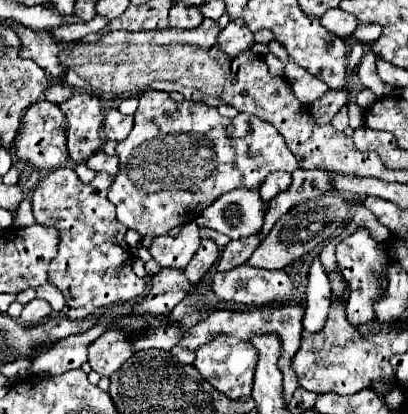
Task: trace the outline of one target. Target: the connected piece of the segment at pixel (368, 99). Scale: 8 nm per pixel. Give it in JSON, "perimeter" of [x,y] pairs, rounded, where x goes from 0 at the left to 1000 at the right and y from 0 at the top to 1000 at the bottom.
{"perimeter":[[[892,213],[882,227],[877,227],[877,237],[873,237],[873,251],[882,256],[882,261],[907,261],[912,251],[922,246],[922,227],[907,217],[907,213]]]}

